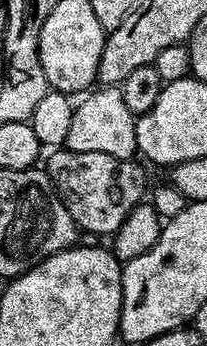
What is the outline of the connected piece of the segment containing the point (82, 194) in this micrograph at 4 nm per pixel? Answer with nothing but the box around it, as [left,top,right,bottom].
[46,149,146,235]

